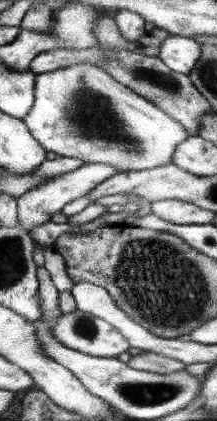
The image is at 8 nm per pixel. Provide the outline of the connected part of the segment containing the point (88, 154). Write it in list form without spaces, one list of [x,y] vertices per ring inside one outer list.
[[[75,63],[67,68],[38,74],[35,77],[33,106],[22,121],[46,152],[79,158],[83,163],[107,163],[111,167],[117,167],[117,172],[151,170],[169,164],[177,145],[190,138],[175,118],[169,117],[153,102],[145,100],[91,63]]]

